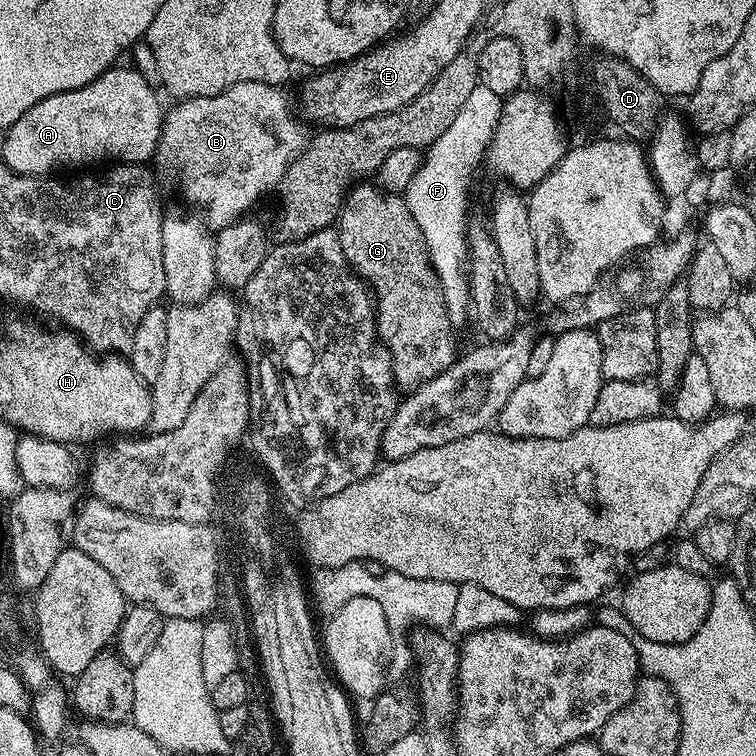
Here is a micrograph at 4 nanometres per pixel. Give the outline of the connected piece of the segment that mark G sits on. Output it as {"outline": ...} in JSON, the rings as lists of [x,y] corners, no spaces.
{"outline":[[[360,182],[349,191],[348,195],[344,198],[344,206],[340,209],[338,217],[338,231],[340,234],[340,241],[342,242],[342,254],[346,258],[348,267],[368,285],[376,305],[376,335],[380,337],[388,353],[392,355],[392,378],[397,389],[404,388],[403,390],[413,390],[422,386],[423,383],[429,382],[438,374],[442,374],[444,370],[455,363],[458,357],[456,351],[456,336],[454,325],[448,307],[444,301],[444,291],[440,289],[440,280],[436,276],[436,272],[432,269],[432,263],[428,257],[428,247],[426,246],[426,238],[422,238],[422,230],[418,230],[418,222],[414,222],[414,214],[410,214],[408,204],[404,200],[403,195],[392,195],[391,192],[381,190],[375,183]]]}

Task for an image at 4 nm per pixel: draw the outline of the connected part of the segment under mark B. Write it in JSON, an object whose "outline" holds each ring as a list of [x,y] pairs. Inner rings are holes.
{"outline":[[[240,82],[213,96],[176,100],[173,108],[163,113],[155,163],[176,171],[181,194],[208,211],[206,223],[209,229],[219,230],[241,219],[251,204],[258,203],[260,196],[279,185],[293,160],[308,147],[310,135],[304,129],[305,121],[294,111],[293,101],[292,104],[288,101],[284,91],[283,87],[274,84]]]}

